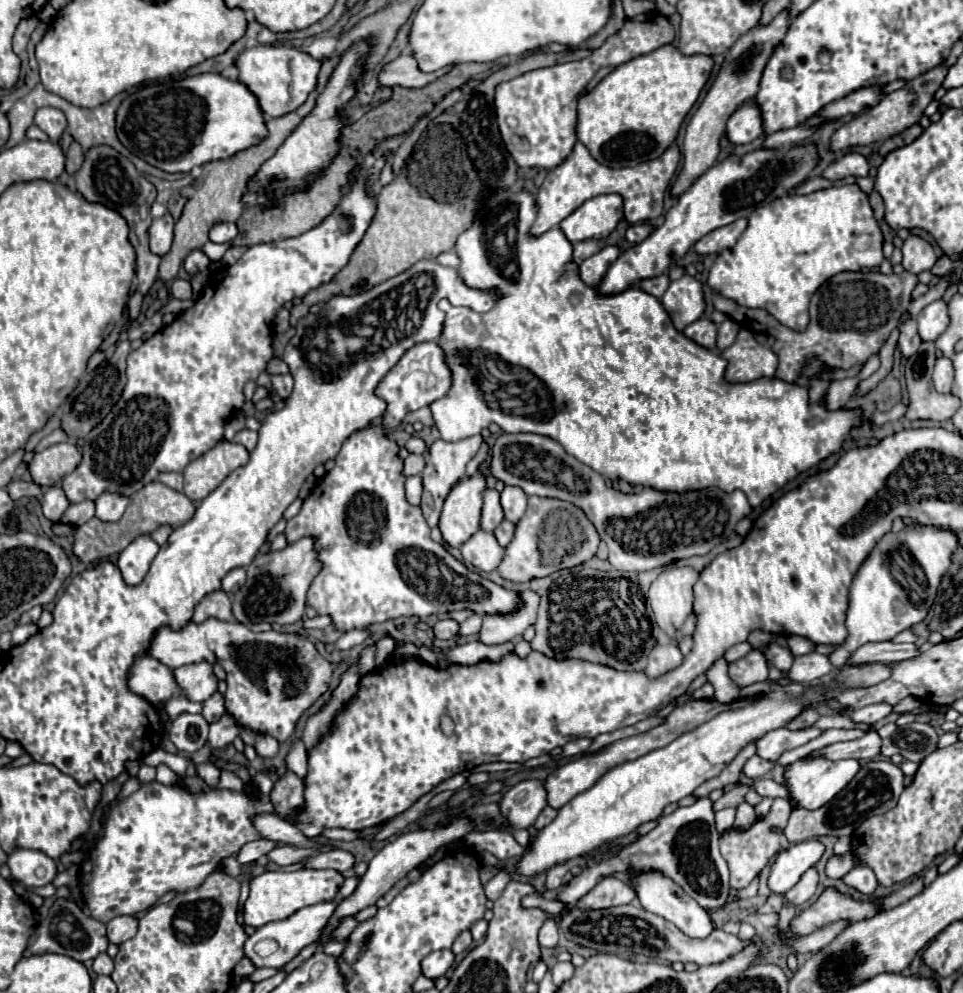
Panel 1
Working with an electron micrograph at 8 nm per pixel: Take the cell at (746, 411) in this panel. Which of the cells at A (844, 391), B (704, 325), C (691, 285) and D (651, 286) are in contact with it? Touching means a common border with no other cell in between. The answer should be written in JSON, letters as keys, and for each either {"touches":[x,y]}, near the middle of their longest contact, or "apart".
{"A":{"touches":[831,408]},"B":{"touches":[698,344]},"C":{"touches":[669,317]},"D":{"touches":[647,293]}}

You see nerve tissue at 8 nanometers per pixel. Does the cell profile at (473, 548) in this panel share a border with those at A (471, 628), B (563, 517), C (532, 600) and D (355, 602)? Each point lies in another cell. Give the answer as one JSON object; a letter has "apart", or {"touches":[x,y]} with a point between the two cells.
{"A":"apart","B":{"touches":[501,560]},"C":"apart","D":{"touches":[472,568]}}

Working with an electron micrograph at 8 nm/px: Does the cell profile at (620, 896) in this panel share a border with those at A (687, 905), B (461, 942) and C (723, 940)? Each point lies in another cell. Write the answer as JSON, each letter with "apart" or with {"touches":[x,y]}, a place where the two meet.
{"A":{"touches":[635,893]},"B":"apart","C":{"touches":[604,908]}}

